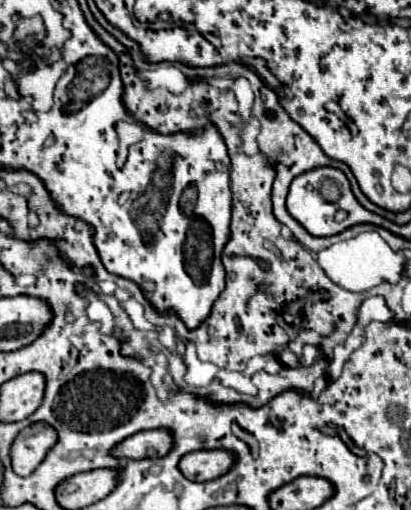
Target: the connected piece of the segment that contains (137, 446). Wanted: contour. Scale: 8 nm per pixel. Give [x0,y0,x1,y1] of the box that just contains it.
[112,428,172,458]

